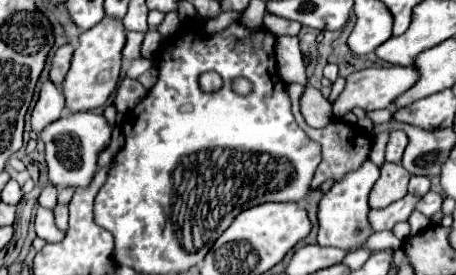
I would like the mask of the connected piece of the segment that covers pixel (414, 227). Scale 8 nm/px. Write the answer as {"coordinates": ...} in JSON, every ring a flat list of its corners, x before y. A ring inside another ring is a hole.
{"coordinates":[[414,211,414,213,412,213,412,217,408,219,408,225,410,225,410,235,412,235,412,237,416,237,416,235,424,233,424,231,426,231,426,227,430,227,430,225,432,225,432,221,430,221,428,217,422,217,422,213]]}

